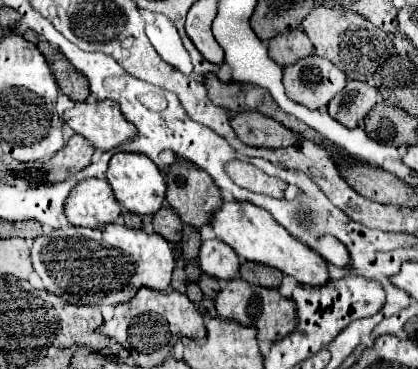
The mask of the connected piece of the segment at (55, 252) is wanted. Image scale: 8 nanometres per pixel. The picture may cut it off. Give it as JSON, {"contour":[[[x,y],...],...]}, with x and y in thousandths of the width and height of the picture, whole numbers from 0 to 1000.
{"contour":[[[251,604],[246,615],[179,615],[127,621],[112,637],[79,648],[74,713],[98,751],[108,783],[136,805],[151,805],[170,827],[280,827],[309,816],[333,778],[361,778],[376,789],[404,783],[414,734],[414,675],[409,659],[380,631],[347,631],[342,621],[309,621],[285,604]]]}

